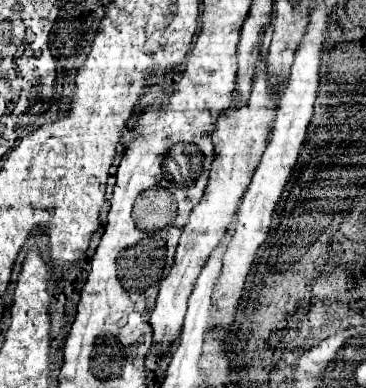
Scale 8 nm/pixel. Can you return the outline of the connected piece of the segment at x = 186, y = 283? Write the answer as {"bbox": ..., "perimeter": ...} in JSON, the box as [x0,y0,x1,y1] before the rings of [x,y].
{"bbox":[151,52,277,358],"perimeter":[[[263,52],[263,58],[259,58],[259,62],[257,62],[253,92],[251,92],[247,104],[243,108],[231,106],[229,110],[225,110],[225,114],[217,122],[217,130],[213,132],[215,160],[211,166],[209,184],[205,188],[201,202],[191,212],[189,224],[185,226],[185,230],[181,234],[177,254],[175,254],[175,264],[173,264],[169,276],[161,282],[157,304],[151,314],[153,354],[157,358],[169,354],[173,344],[179,340],[179,334],[183,328],[183,318],[187,312],[187,300],[195,286],[195,278],[199,276],[199,270],[203,270],[203,262],[207,262],[215,244],[219,244],[223,240],[223,234],[227,234],[227,230],[233,224],[233,216],[239,208],[243,194],[247,192],[251,174],[255,172],[255,162],[259,162],[259,158],[265,150],[267,130],[269,130],[269,124],[275,120],[275,112],[277,112],[275,104],[277,104],[277,98],[271,94],[271,84],[267,82],[265,52]]]}

